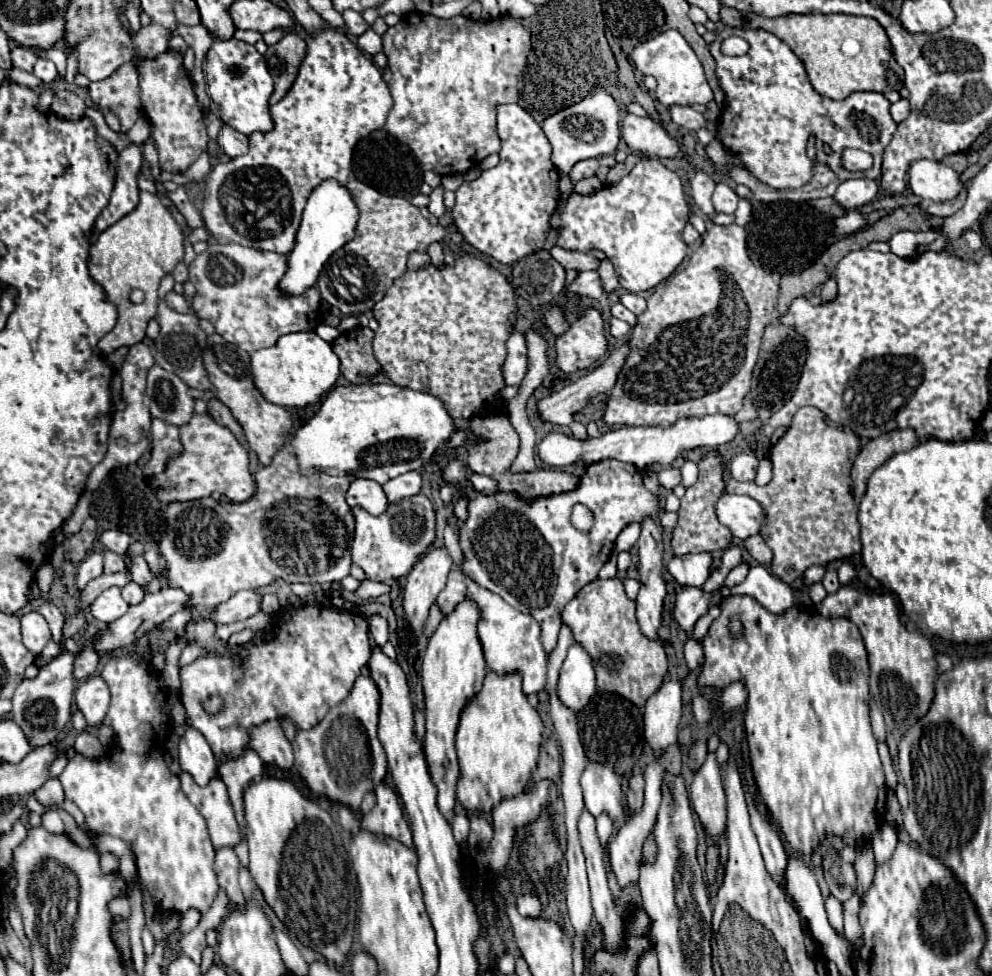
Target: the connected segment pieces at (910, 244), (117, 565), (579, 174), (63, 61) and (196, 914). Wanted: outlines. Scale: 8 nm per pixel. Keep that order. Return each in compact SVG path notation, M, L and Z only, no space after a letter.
M940 230L926 231L926 233L912 233L912 231L900 231L890 239L890 251L902 259L914 257L914 247L918 243L932 243L941 236Z
M106 551L104 555L104 573L126 573L126 563L122 555L116 555L112 551Z
M598 159L578 161L578 163L572 167L572 171L570 171L572 183L576 183L576 181L580 181L580 179L584 179L584 177L594 177L594 173L596 173L598 167L600 167L600 165L598 165Z
M61 40L59 44L62 45L55 45L48 50L41 50L36 54L39 58L45 58L53 61L56 64L57 71L58 71L58 78L65 77L66 73L66 66L67 66L67 53L63 48L64 41Z
M190 909L182 915L182 923L180 923L180 931L192 931L200 921L200 911L198 909Z

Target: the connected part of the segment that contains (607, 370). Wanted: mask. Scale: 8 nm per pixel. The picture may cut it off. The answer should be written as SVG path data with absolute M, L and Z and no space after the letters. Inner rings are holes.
M622 343L618 349L614 349L614 351L610 353L610 357L608 357L600 367L596 367L594 371L590 371L586 377L580 377L578 381L566 385L564 389L560 389L560 391L556 391L556 393L552 393L552 395L540 399L540 401L538 401L538 415L540 415L540 419L542 419L542 421L548 421L548 423L552 423L552 425L568 425L570 429L572 429L572 437L576 437L576 439L580 439L580 441L586 441L586 439L588 439L586 427L577 422L574 419L574 415L576 415L578 411L582 411L596 395L606 393L606 391L610 391L610 389L614 387L616 377L618 377L622 365L626 363L628 353L630 353L630 345L628 345L628 343Z

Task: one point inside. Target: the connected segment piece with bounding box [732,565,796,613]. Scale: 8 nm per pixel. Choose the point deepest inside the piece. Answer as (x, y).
(775, 595)

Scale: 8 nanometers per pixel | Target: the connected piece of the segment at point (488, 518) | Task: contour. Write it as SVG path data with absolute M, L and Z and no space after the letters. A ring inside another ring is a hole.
M452 459L442 471L442 479L454 491L464 489L464 497L468 499L468 519L464 521L464 525L460 529L460 547L462 547L464 559L458 565L458 569L466 577L474 579L480 587L498 593L516 611L532 615L540 623L540 629L542 629L540 631L542 647L546 649L546 653L550 653L554 649L554 643L558 641L558 631L562 627L560 615L562 615L562 609L566 607L566 603L586 583L590 583L598 577L600 567L610 559L610 553L612 553L612 547L614 547L618 533L628 523L642 521L646 515L658 513L658 509L660 509L658 499L656 499L656 495L650 495L650 491L646 491L644 483L642 483L644 477L642 477L640 469L636 469L634 465L616 461L616 459L604 459L604 461L588 465L584 475L580 477L580 483L572 491L544 495L544 497L536 497L530 501L520 499L518 493L514 493L514 491L496 491L490 495L480 493L472 487L468 475L470 475L470 469L460 459ZM576 503L584 503L594 511L594 527L588 533L574 529L570 523L570 513L572 513L572 507ZM550 549L552 549L552 571L556 577L554 587L550 585Z

